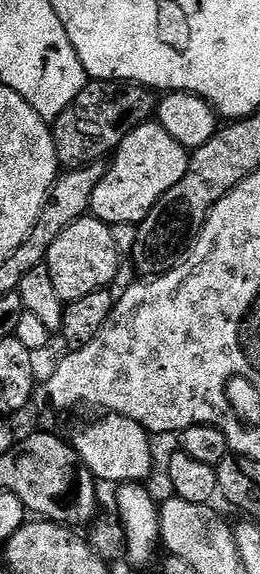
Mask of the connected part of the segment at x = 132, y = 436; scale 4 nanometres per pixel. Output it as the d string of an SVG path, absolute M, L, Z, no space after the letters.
M108 413L98 419L100 421L77 430L73 438L77 455L81 455L85 467L89 467L96 482L108 481L112 487L146 482L146 477L155 465L155 457L151 454L152 438L147 430L141 428L133 419L119 417L116 413Z

